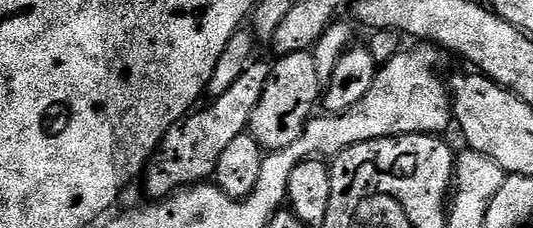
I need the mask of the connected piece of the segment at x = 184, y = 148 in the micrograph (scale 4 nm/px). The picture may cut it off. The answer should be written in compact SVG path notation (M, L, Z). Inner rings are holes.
M263 61L255 63L248 64L237 81L223 95L209 103L212 105L204 104L198 111L188 113L176 125L169 127L163 142L155 150L155 156L147 162L145 178L147 193L151 196L148 198L169 197L184 187L207 183L214 178L221 151L225 151L225 147L229 147L237 135L248 132L253 111L257 103L261 103L261 95L271 78L270 64L266 65Z

